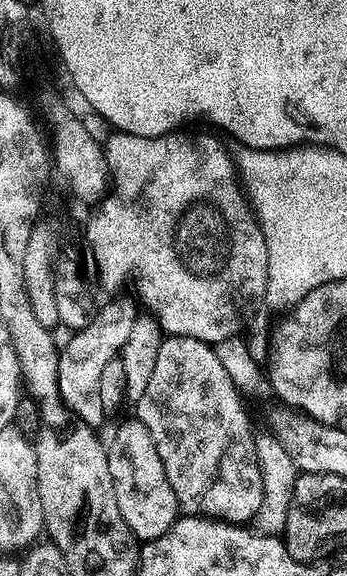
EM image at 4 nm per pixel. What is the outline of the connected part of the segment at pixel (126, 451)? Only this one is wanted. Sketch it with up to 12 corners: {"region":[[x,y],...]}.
{"region":[[126,421],[107,445],[126,524],[155,542],[182,505],[148,425]]}

